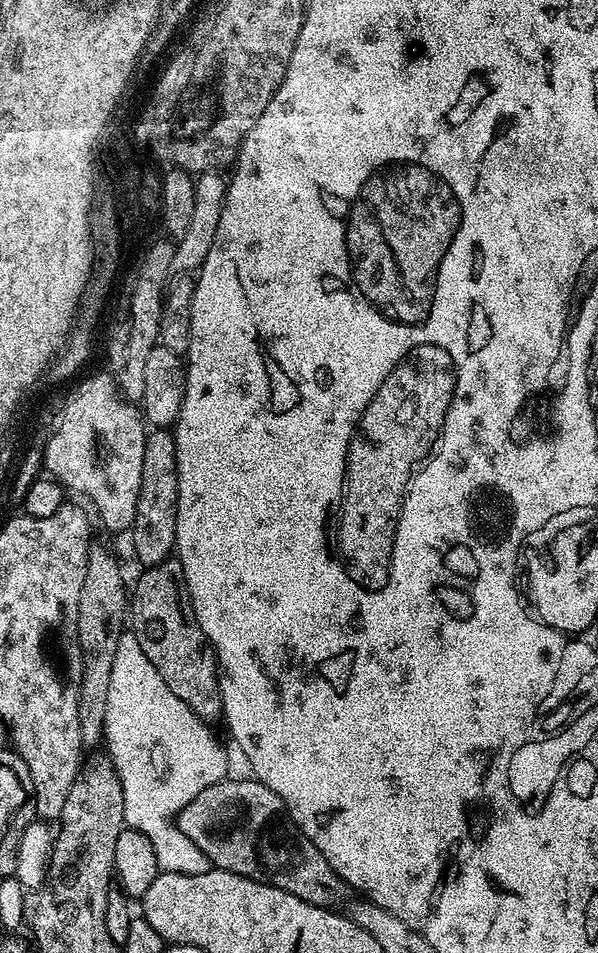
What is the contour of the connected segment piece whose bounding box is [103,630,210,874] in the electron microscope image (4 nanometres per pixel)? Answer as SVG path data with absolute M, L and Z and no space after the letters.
M126 630L118 638L114 667L110 669L110 690L106 706L103 739L108 740L107 755L111 756L122 782L124 824L150 838L161 872L206 874L210 865L202 850L188 848L188 841L175 826L179 812L200 789L200 729L206 721L154 670L154 662L142 654L138 638Z

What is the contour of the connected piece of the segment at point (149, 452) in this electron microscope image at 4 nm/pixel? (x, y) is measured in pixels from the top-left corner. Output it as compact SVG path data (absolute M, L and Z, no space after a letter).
M152 428L145 438L141 490L138 494L136 521L132 523L132 548L141 565L160 564L173 555L176 546L176 511L178 510L178 466L176 437L167 428Z

